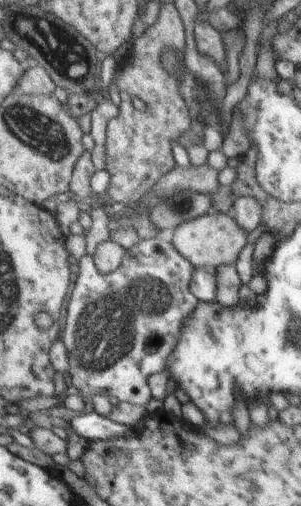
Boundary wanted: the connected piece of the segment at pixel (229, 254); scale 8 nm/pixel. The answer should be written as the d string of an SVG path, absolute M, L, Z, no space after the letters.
M210 211L195 220L186 221L172 232L172 245L193 268L214 269L220 264L235 264L239 252L247 244L249 232L242 229L231 213Z

